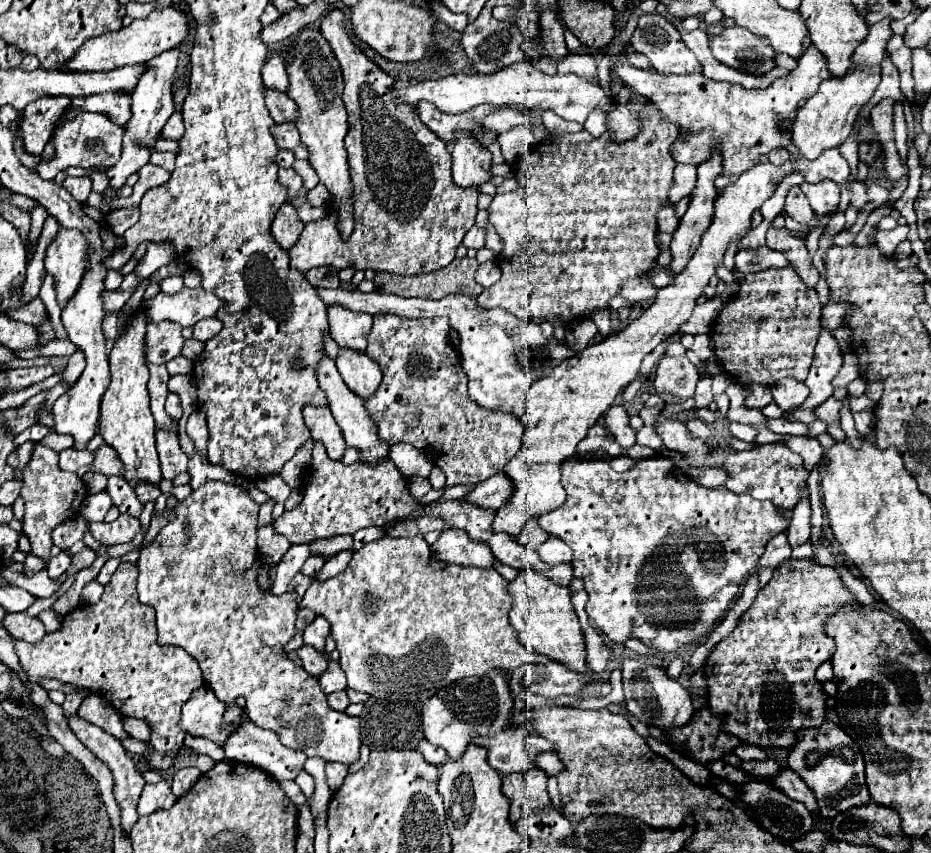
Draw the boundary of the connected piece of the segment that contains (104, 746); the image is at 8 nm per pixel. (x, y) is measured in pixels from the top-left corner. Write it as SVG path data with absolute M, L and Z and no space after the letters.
M78 715L68 717L68 725L70 725L70 729L76 733L76 737L78 737L98 759L102 759L102 761L110 767L110 771L112 771L112 775L114 775L114 783L116 783L116 785L114 785L114 797L116 797L116 801L120 803L120 809L122 809L122 829L124 829L124 833L130 833L132 825L138 821L136 805L138 805L138 797L140 797L142 787L144 787L146 781L142 779L140 771L134 767L132 759L126 755L126 749L122 747L122 743L120 743L118 739L112 739L112 735L104 733L104 731L98 729L98 727L92 727L92 723L82 721Z

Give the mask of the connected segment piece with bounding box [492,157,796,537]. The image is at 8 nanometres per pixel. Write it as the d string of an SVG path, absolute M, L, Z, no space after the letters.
M790 157L782 165L758 163L744 175L740 175L736 183L728 185L718 195L714 203L712 225L702 235L700 247L696 249L690 263L684 267L682 273L676 275L672 285L658 291L658 299L644 311L644 315L630 321L628 327L608 335L600 343L588 345L582 353L560 361L550 375L532 383L528 395L528 411L522 417L522 423L526 427L522 447L518 455L514 455L504 467L504 473L514 481L516 491L512 499L496 511L492 523L494 531L504 531L512 537L518 537L526 521L564 503L566 491L560 485L560 463L574 455L576 445L586 437L588 429L596 425L598 417L604 415L604 411L614 403L616 395L638 377L644 357L652 353L658 343L678 331L684 321L690 319L698 295L702 295L708 287L708 279L716 275L716 267L722 263L730 241L740 233L750 231L752 213L758 211L762 203L774 195L778 181L792 175L794 167L796 159Z

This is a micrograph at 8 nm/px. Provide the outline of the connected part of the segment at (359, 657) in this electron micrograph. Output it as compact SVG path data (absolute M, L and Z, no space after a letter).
M382 537L362 545L354 551L346 571L322 583L314 579L300 601L300 607L312 609L332 625L348 689L388 701L414 703L424 703L440 687L456 679L484 675L492 667L504 667L512 673L520 663L526 663L532 651L520 643L508 623L510 605L512 597L506 593L506 579L498 571L442 563L430 555L428 543L422 537Z

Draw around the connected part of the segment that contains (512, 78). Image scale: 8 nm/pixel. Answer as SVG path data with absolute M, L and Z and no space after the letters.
M526 59L522 63L516 63L512 67L506 67L492 75L448 75L444 79L430 79L420 81L414 85L408 85L404 89L394 89L396 103L408 103L412 107L418 107L418 103L428 101L436 105L444 113L462 113L478 105L496 105L496 107L524 107L524 109L552 109L556 115L560 115L566 121L578 121L584 123L590 109L600 107L602 111L612 111L614 97L610 93L604 93L598 81L580 79L578 75L546 75L532 67L532 63Z

